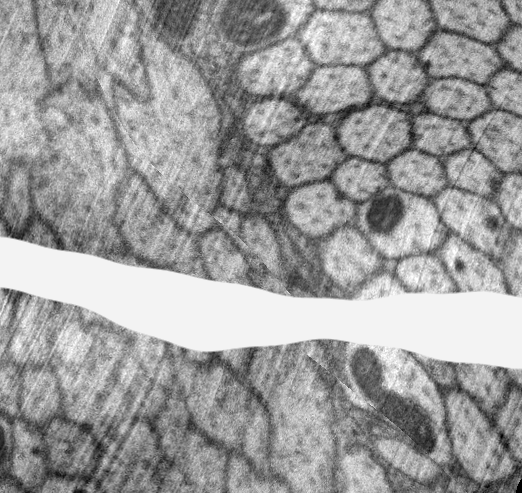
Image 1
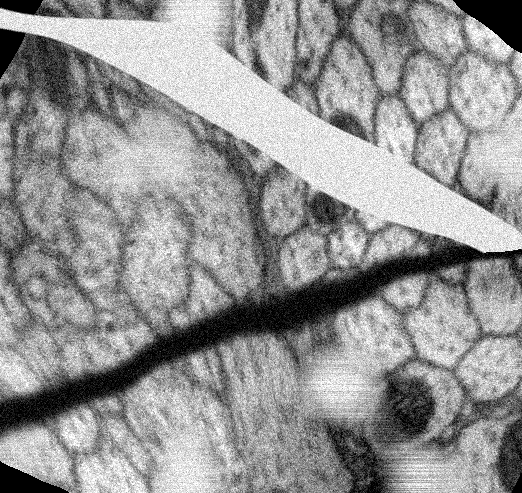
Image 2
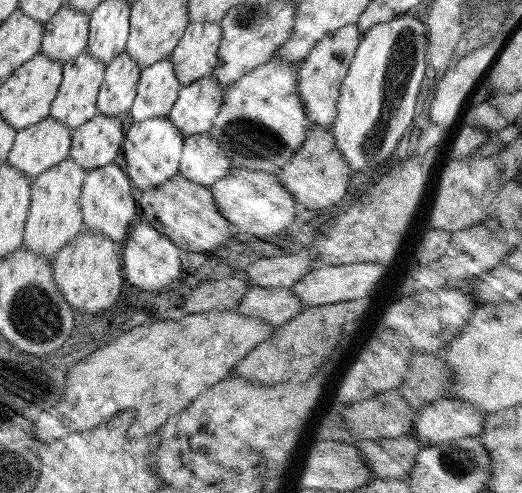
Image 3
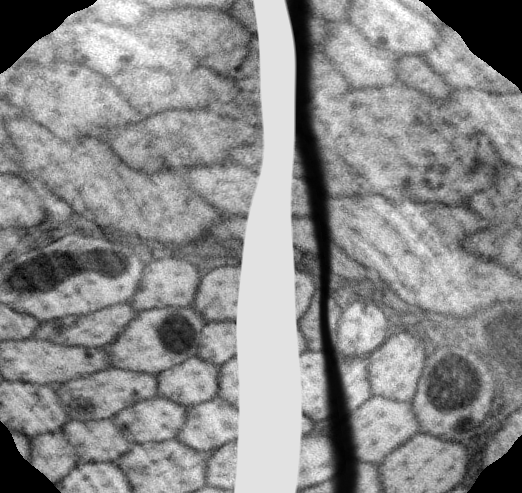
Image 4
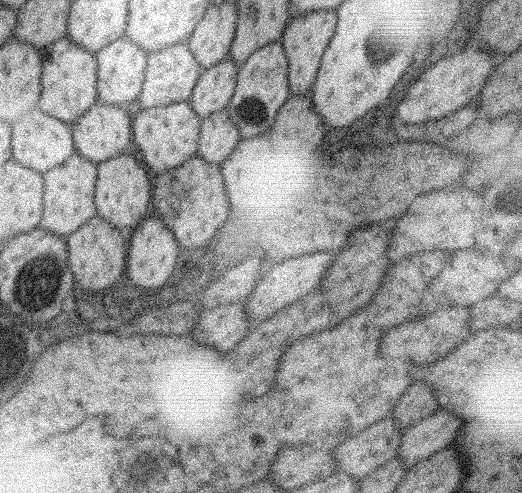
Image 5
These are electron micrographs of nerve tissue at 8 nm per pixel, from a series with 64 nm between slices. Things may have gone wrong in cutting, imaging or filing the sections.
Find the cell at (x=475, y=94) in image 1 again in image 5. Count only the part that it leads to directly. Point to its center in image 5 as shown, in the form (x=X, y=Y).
(x=119, y=65)

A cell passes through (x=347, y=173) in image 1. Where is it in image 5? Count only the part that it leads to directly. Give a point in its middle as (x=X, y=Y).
(x=216, y=136)

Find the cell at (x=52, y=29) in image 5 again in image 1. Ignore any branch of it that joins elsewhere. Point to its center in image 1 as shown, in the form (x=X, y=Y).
(x=521, y=51)

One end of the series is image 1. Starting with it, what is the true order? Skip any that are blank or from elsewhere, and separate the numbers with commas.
1, 4, 3, 2, 5

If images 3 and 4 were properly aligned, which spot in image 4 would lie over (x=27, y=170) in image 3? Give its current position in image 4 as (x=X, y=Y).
(x=365, y=477)

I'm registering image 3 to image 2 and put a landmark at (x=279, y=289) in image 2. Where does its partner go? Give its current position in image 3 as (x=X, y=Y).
(x=273, y=236)

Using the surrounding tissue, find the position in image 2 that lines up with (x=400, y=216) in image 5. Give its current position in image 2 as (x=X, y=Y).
(x=159, y=190)

